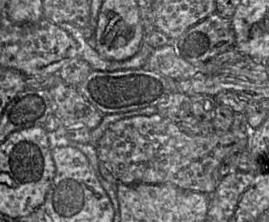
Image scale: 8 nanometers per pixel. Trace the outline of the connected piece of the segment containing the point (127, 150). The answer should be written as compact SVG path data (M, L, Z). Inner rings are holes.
M160 114L138 115L109 125L96 150L99 161L113 171L121 183L172 183L183 190L212 195L220 182L222 161L230 153L249 151L249 138L250 134L231 130L191 136L179 124Z

